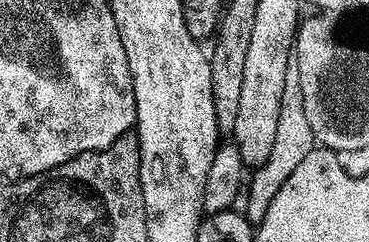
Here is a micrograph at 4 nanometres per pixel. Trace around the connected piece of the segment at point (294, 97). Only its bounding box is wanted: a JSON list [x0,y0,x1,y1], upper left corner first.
[245,57,315,223]

